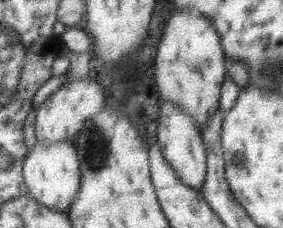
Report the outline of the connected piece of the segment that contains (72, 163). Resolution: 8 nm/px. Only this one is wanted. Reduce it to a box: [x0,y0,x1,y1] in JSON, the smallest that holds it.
[21,140,80,211]

